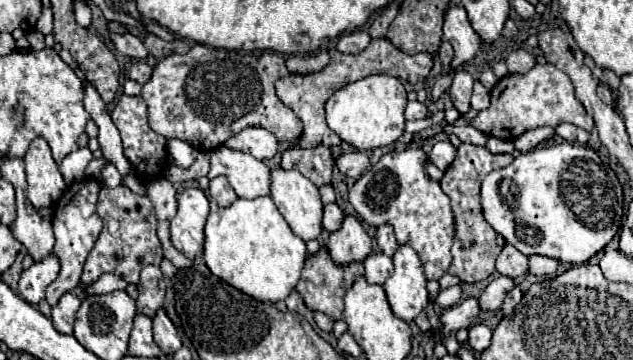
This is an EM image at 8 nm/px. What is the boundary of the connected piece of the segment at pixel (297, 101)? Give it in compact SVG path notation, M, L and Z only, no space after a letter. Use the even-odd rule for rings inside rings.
M373 39L369 43L369 47L357 55L345 55L345 53L339 53L337 49L331 49L329 51L331 55L331 61L329 65L319 71L319 73L311 73L311 75L287 75L287 77L281 77L277 83L275 83L275 89L277 89L277 95L279 99L289 105L295 115L303 121L303 135L301 139L295 143L297 147L301 149L311 149L311 147L317 147L317 145L325 145L325 147L333 147L333 145L339 145L341 139L327 127L327 121L325 121L325 103L327 99L337 91L341 89L343 85L347 83L353 83L353 81L359 81L363 77L369 77L369 75L379 75L379 73L387 73L387 75L393 75L401 81L409 81L409 83L419 83L423 81L431 67L433 67L433 57L429 53L417 53L415 57L399 51L389 39Z

